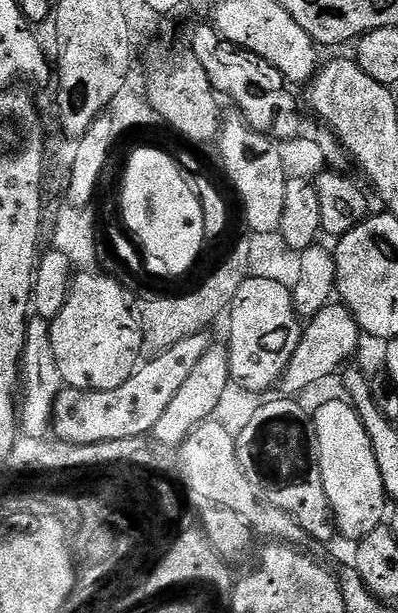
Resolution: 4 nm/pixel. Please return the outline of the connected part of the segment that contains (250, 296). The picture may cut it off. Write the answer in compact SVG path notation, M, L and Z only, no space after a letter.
M248 277L230 302L230 378L245 391L263 393L281 380L304 330L294 308L292 290L279 281Z

